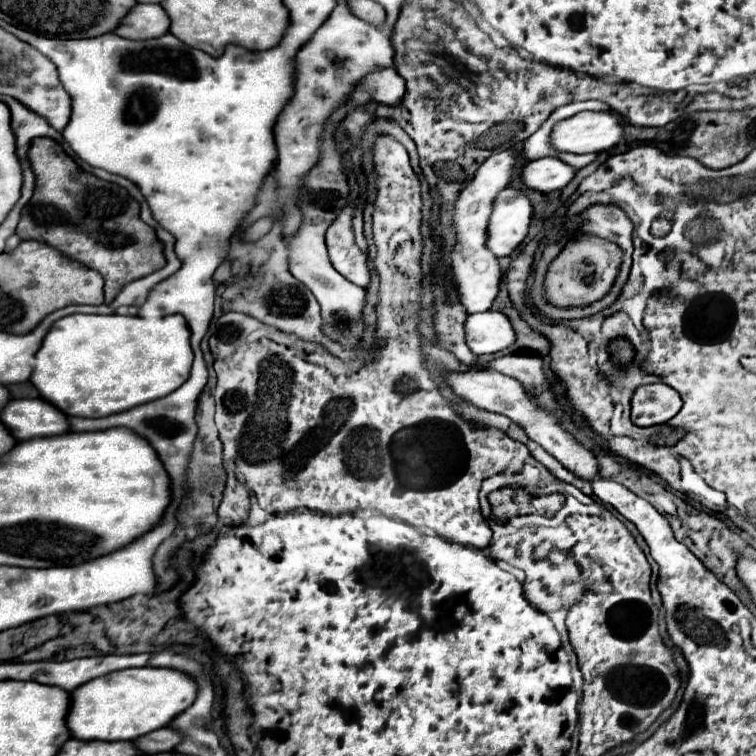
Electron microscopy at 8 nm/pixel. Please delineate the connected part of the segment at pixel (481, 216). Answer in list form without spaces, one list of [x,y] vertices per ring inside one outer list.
[[[503,150],[493,156],[489,156],[481,166],[477,168],[477,174],[461,188],[461,196],[457,196],[457,202],[453,204],[453,226],[457,228],[457,244],[451,250],[451,276],[455,290],[459,294],[461,306],[467,310],[467,314],[473,312],[487,312],[497,296],[499,280],[501,280],[501,268],[499,260],[487,250],[485,246],[485,232],[489,214],[493,210],[493,202],[503,190],[509,180],[517,174],[515,168],[515,154],[513,150]]]

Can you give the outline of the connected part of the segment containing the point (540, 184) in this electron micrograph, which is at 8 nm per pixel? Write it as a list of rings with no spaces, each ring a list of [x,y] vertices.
[[[539,158],[539,160],[527,162],[521,168],[519,178],[525,188],[545,194],[567,186],[569,180],[575,176],[575,172],[577,172],[575,168],[567,166],[559,158]]]

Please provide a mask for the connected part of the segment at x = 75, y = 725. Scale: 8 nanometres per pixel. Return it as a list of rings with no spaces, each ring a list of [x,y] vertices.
[[[127,668],[99,676],[71,692],[67,730],[81,740],[135,740],[167,726],[177,714],[193,704],[197,684],[179,670]]]

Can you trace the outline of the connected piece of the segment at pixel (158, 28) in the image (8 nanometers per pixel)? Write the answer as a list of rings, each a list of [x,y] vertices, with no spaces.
[[[135,4],[133,10],[121,20],[115,34],[129,40],[159,38],[169,32],[169,18],[159,4]]]

